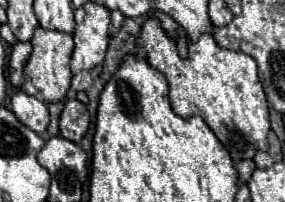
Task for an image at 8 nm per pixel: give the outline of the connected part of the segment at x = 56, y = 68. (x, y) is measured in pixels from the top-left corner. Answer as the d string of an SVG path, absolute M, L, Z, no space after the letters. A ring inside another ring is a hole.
M36 28L34 38L32 38L32 56L24 68L24 84L22 90L42 102L60 102L68 88L70 88L70 56L74 50L74 40L70 34L64 32L54 32L54 30L44 30L44 28Z

